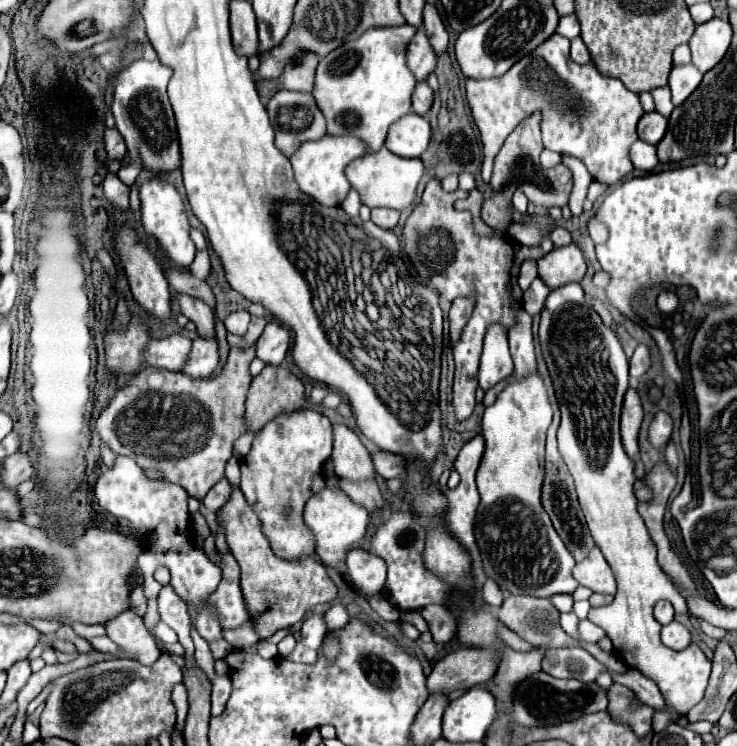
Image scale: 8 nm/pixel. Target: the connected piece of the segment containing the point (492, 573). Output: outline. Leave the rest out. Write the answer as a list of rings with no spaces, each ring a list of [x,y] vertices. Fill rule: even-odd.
[[[536,372],[522,380],[508,378],[508,382],[496,402],[486,408],[482,420],[486,452],[476,476],[480,506],[474,520],[474,538],[482,568],[484,574],[508,594],[530,594],[536,598],[570,594],[578,588],[578,582],[572,578],[574,556],[556,534],[540,502],[544,442],[552,422],[548,394]]]

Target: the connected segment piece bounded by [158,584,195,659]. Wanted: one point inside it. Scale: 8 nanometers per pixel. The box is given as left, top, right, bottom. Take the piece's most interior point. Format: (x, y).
(172, 610)

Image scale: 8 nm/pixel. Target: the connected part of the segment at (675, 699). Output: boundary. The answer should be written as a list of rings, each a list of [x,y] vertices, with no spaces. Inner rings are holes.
[[[580,284],[560,286],[548,294],[540,320],[540,348],[562,412],[558,450],[574,478],[578,502],[594,542],[602,550],[618,582],[614,602],[592,608],[588,618],[606,632],[614,652],[626,666],[656,680],[666,704],[684,716],[704,698],[710,664],[704,652],[696,644],[690,644],[682,652],[668,648],[668,668],[654,668],[656,650],[666,648],[660,642],[662,626],[652,614],[654,604],[671,598],[671,604],[679,613],[689,611],[684,596],[658,566],[656,546],[636,510],[634,462],[628,458],[620,440],[620,408],[624,392],[628,390],[628,358],[614,330],[602,324],[600,316],[586,300]]]

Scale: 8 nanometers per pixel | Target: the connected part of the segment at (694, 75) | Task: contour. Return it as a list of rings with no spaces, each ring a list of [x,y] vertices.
[[[692,64],[672,68],[670,78],[668,78],[668,86],[672,90],[674,106],[680,106],[698,88],[700,82],[702,82],[702,74],[696,72],[696,68],[692,68]]]

